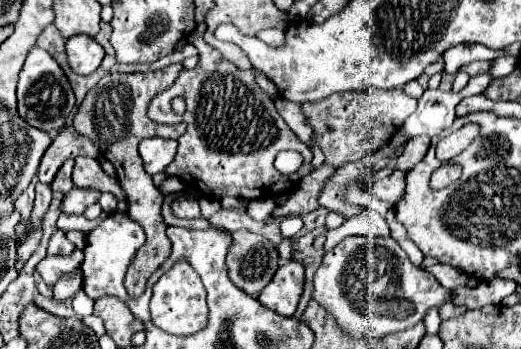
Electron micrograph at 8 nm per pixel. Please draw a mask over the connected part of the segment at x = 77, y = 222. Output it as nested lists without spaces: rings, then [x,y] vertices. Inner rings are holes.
[[[102,212],[100,217],[96,220],[88,220],[84,215],[67,215],[67,213],[61,213],[57,220],[57,227],[65,232],[78,230],[83,234],[88,235],[109,215],[109,212]]]

